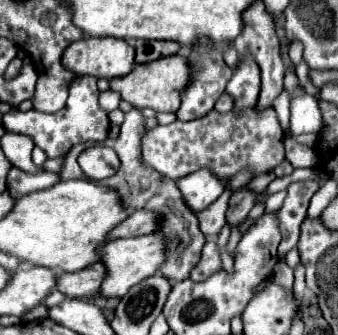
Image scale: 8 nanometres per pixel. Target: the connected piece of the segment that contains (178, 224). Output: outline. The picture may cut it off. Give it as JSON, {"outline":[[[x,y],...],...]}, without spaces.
{"outline":[[[132,109],[124,115],[124,123],[120,127],[120,137],[118,139],[106,139],[106,147],[112,147],[118,153],[122,165],[120,165],[116,175],[102,179],[98,183],[116,189],[126,211],[148,209],[148,211],[156,211],[160,215],[160,223],[158,223],[156,233],[160,233],[164,237],[164,243],[166,243],[166,259],[160,265],[160,273],[164,277],[168,277],[172,283],[176,283],[176,281],[188,279],[192,267],[200,261],[200,251],[206,243],[206,237],[198,229],[196,215],[184,205],[180,189],[176,187],[176,183],[172,179],[160,175],[154,167],[144,165],[142,151],[140,151],[140,139],[144,137],[144,131],[148,131],[144,121],[146,121],[146,117],[142,115],[142,111]]]}

